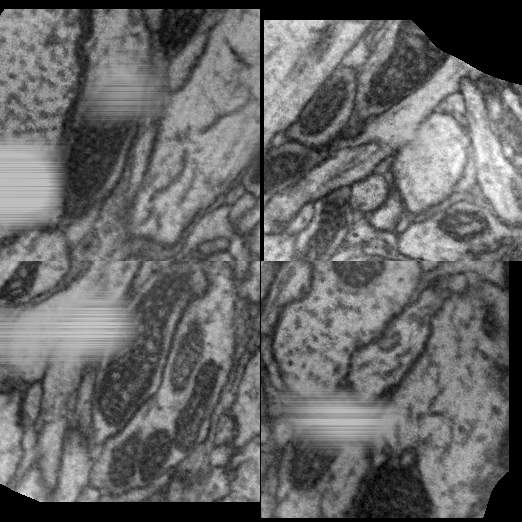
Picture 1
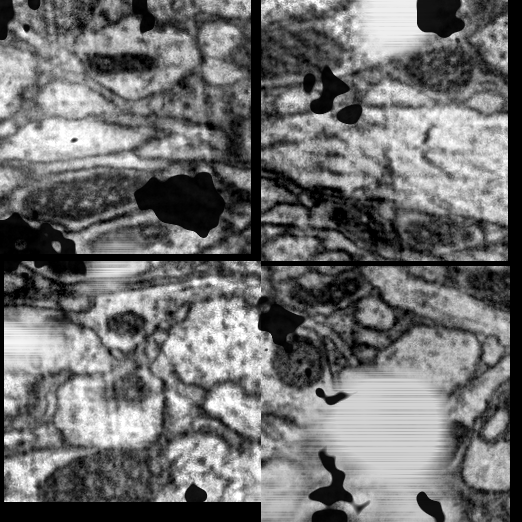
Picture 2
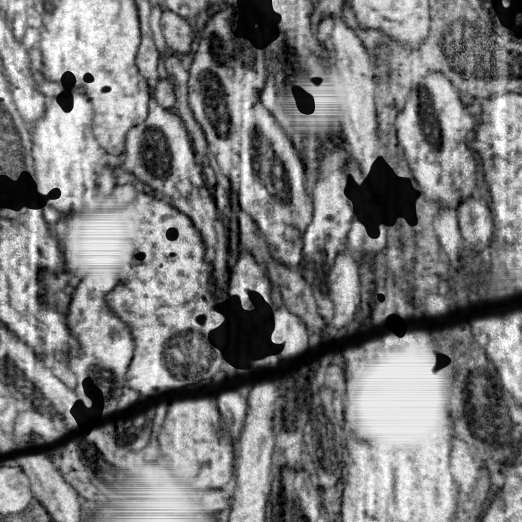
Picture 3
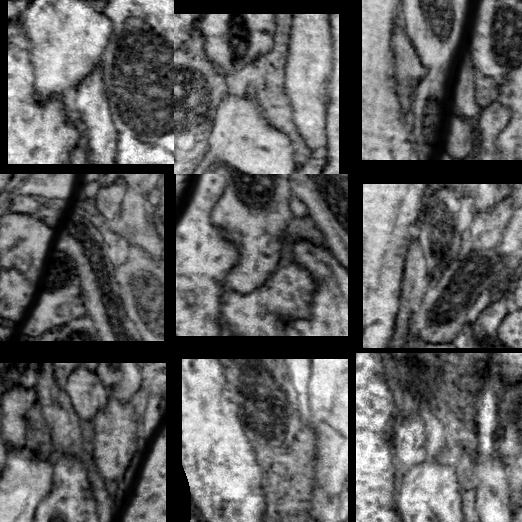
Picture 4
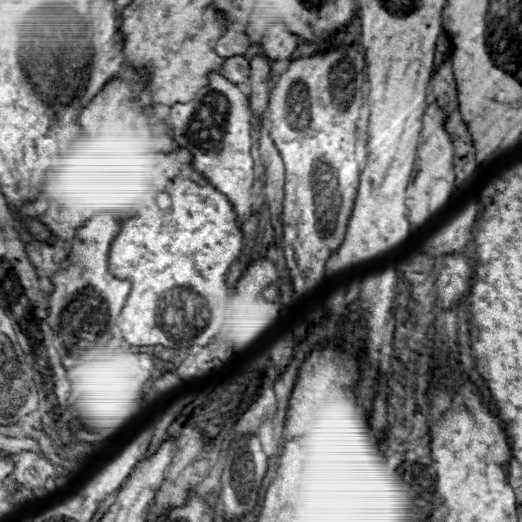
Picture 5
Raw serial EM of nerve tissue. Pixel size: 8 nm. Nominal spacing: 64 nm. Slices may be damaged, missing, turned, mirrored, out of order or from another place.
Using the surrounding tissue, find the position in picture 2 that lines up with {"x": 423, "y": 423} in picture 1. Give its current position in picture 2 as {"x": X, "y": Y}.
{"x": 202, "y": 474}

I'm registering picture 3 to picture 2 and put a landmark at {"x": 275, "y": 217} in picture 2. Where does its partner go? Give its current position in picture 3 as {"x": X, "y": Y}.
{"x": 315, "y": 303}

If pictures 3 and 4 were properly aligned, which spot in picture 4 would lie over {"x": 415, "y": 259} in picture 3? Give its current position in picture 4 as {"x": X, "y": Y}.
{"x": 479, "y": 433}

